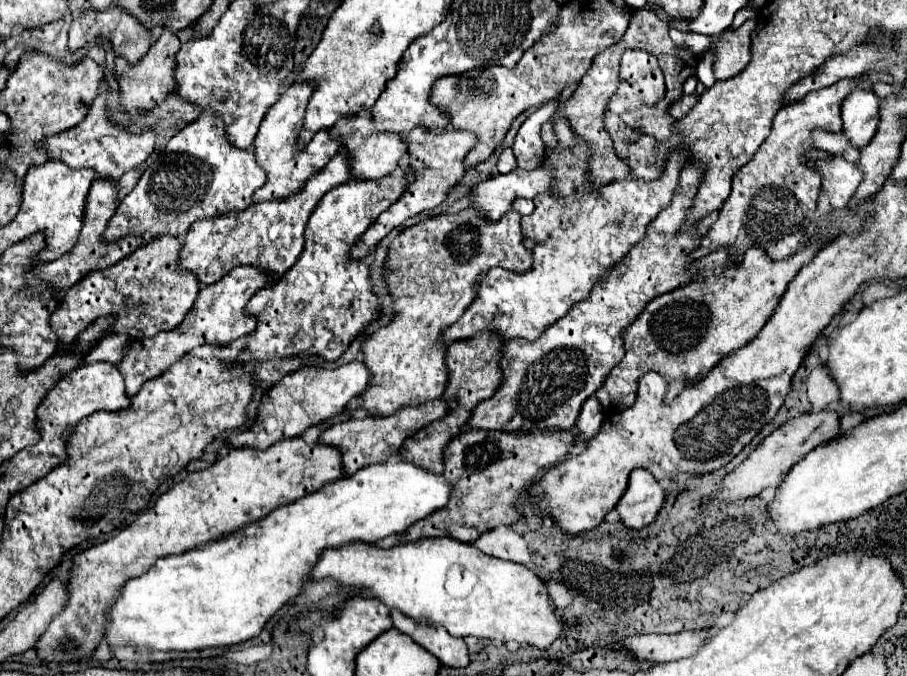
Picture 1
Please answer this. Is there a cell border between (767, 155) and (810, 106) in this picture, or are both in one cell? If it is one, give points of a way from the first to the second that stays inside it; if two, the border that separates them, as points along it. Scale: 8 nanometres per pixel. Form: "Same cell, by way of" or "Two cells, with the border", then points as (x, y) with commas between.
Same cell, by way of (790, 131), (798, 114)

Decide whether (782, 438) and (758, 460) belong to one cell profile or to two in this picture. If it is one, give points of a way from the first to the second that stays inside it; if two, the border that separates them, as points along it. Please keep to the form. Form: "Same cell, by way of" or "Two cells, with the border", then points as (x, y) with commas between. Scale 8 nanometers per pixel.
Same cell, by way of (769, 447)

